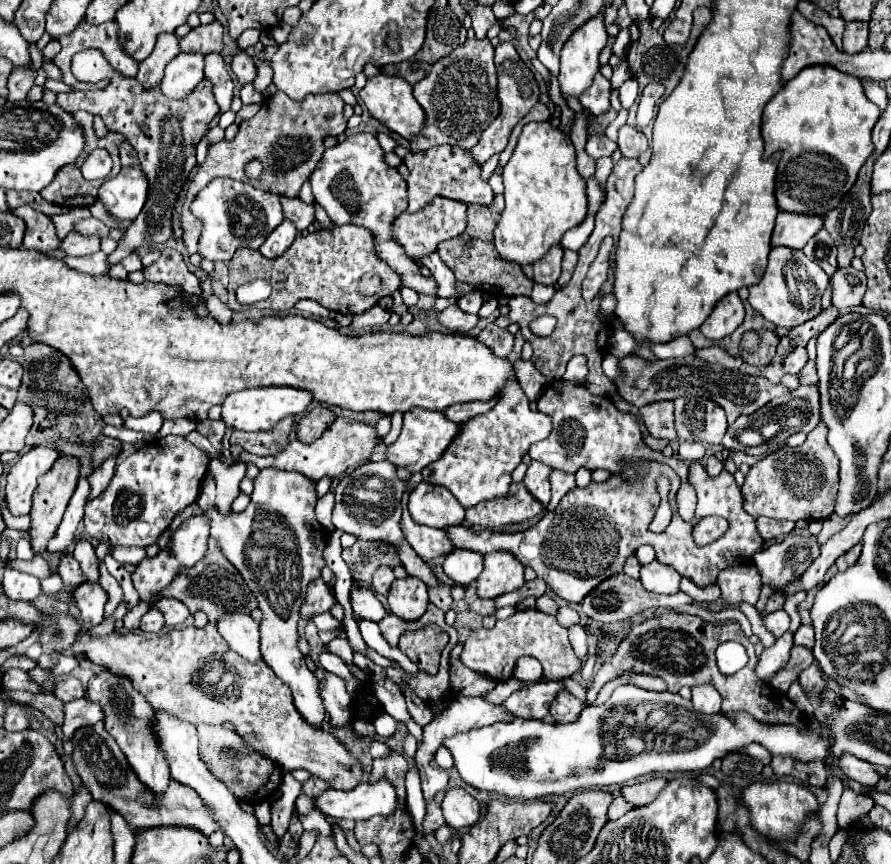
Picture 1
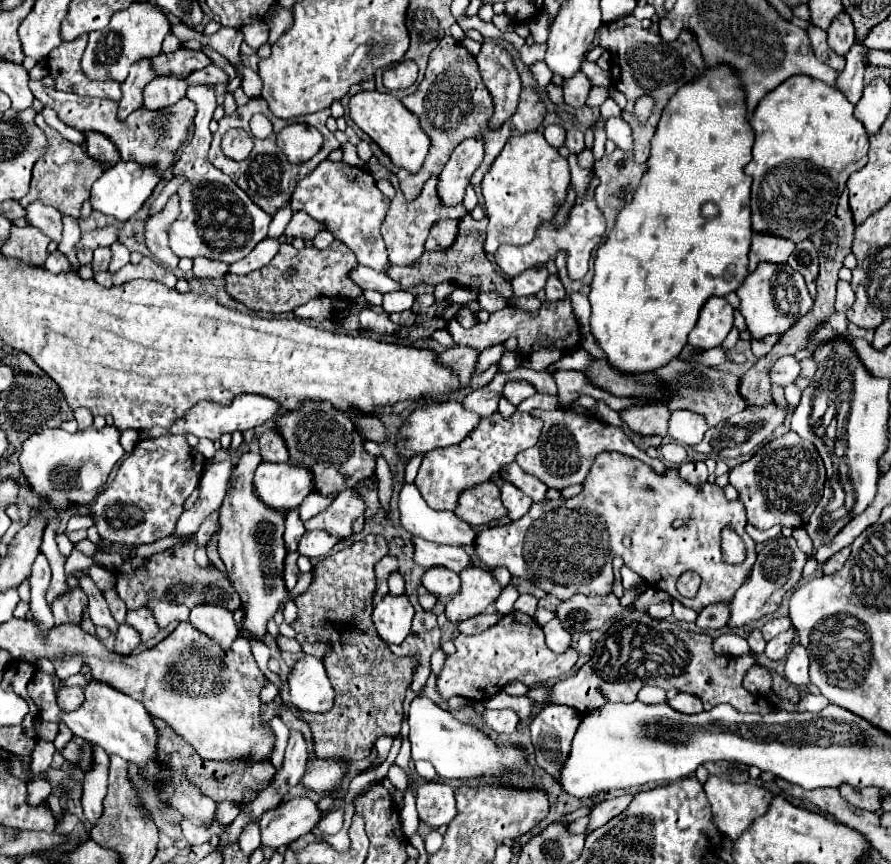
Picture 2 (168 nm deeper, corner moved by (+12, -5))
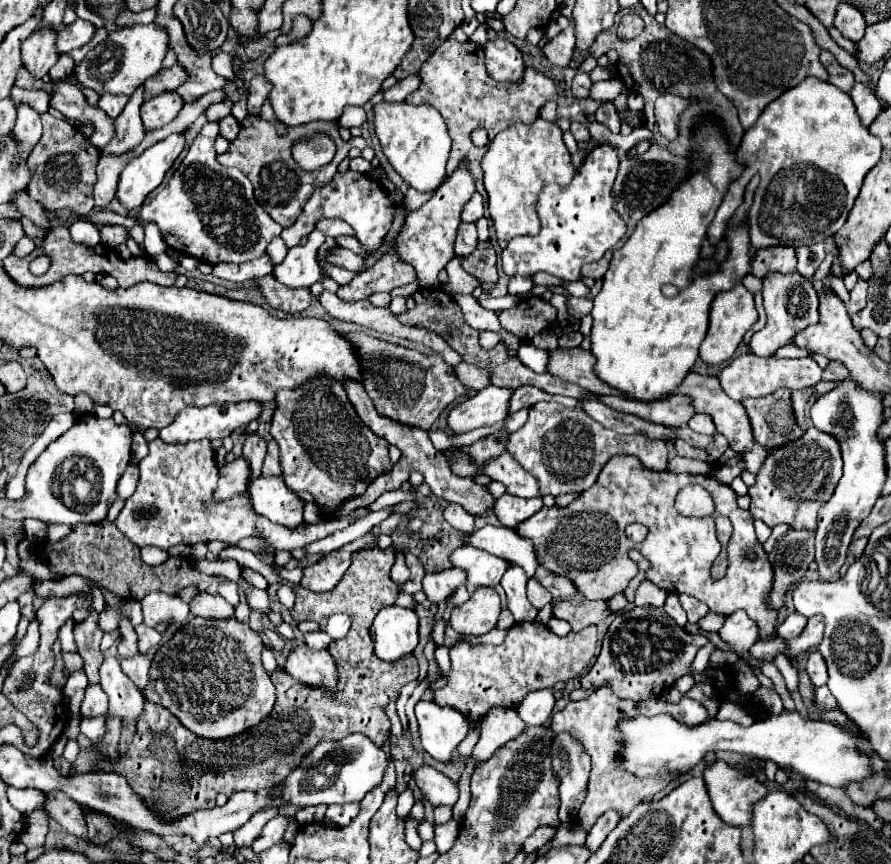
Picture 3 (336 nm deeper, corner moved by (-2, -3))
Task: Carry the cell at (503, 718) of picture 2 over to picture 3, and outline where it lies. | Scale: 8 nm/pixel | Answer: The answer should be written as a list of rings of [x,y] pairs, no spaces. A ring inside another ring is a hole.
[[[541,689],[527,693],[527,697],[519,703],[517,713],[527,725],[545,725],[549,713],[553,713],[553,705],[555,705],[553,689]]]

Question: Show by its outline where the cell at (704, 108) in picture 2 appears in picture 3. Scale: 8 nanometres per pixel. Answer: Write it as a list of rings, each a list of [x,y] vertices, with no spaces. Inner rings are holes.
[[[711,115],[695,117],[693,151],[687,159],[695,171],[691,171],[683,185],[679,185],[661,207],[637,223],[621,249],[613,251],[603,287],[591,311],[591,351],[597,357],[595,371],[601,381],[633,399],[663,399],[683,381],[709,329],[709,309],[715,295],[741,283],[751,267],[747,209],[753,205],[759,175],[749,181],[745,199],[735,211],[735,217],[731,217],[731,225],[727,225],[725,241],[729,253],[725,261],[717,265],[717,271],[693,277],[693,269],[701,259],[701,245],[707,239],[707,227],[731,181],[743,173],[745,165],[737,161],[737,149],[731,147],[725,127]],[[663,285],[675,285],[679,293],[675,297],[665,297],[661,291]]]

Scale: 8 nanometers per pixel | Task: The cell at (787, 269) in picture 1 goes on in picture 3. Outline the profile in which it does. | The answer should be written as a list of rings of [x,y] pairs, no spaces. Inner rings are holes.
[[[767,273],[763,277],[763,305],[767,313],[767,325],[751,337],[751,351],[759,357],[771,357],[779,347],[787,345],[795,333],[805,329],[811,323],[819,321],[819,297],[809,279],[805,279],[801,273]]]

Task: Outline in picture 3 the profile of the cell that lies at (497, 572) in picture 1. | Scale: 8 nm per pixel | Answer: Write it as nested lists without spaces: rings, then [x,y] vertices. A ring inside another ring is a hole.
[[[477,587],[467,603],[453,609],[449,623],[461,635],[483,635],[495,627],[499,613],[499,593],[493,587]]]

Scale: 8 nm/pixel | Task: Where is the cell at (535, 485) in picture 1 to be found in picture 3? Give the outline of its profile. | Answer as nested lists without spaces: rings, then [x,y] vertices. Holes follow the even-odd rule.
[[[505,493],[503,497],[497,499],[495,503],[495,515],[499,517],[499,521],[505,527],[515,527],[521,521],[529,519],[533,513],[537,513],[543,507],[543,499],[541,497],[531,497],[531,499],[523,499],[511,493]]]

